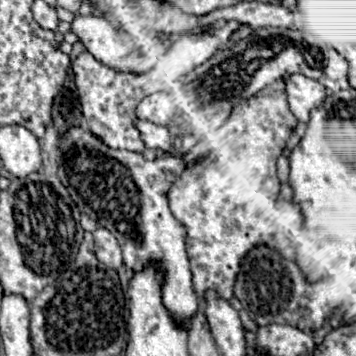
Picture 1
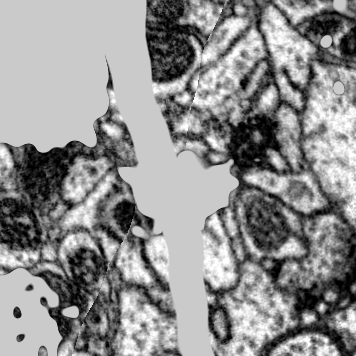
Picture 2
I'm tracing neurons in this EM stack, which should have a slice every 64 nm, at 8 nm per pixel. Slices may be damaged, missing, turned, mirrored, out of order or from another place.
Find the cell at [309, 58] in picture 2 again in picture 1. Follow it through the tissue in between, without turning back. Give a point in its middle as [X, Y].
[304, 95]

